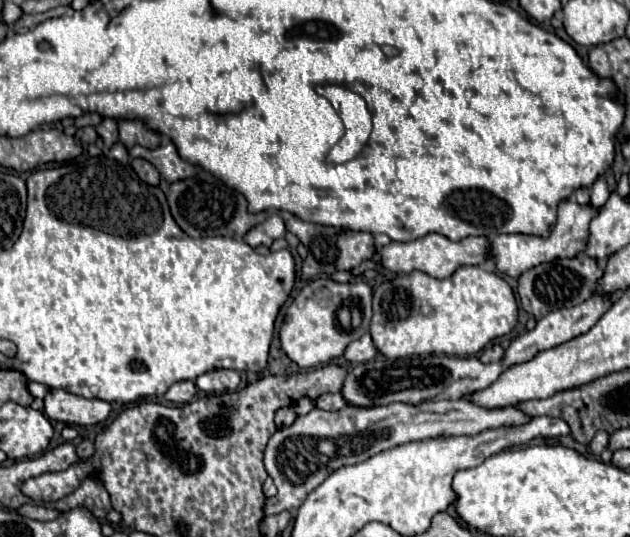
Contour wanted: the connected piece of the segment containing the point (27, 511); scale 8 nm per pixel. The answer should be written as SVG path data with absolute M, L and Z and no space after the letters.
M25 504L21 506L17 511L18 513L20 513L20 515L24 517L39 521L54 520L62 514L55 509L49 509L35 504Z

